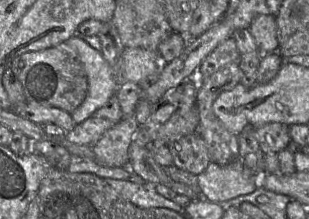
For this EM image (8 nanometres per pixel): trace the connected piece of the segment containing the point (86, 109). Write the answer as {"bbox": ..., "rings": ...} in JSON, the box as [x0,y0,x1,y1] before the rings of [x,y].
{"bbox":[65,35,119,124],"rings":[[[75,35],[65,42],[79,54],[87,75],[87,95],[82,104],[71,113],[75,123],[80,124],[115,96],[119,84],[101,51]]]}

